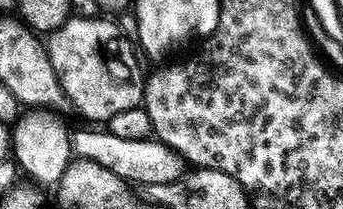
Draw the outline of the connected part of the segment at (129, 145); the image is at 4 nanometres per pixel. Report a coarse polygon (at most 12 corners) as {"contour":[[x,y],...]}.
{"contour":[[69,131],[73,157],[132,186],[172,184],[186,161],[155,138]]}

